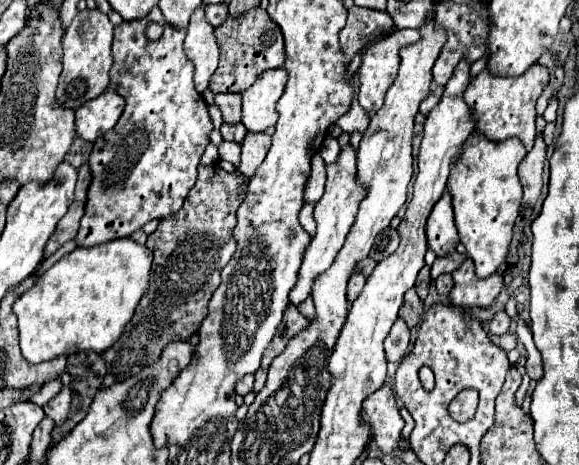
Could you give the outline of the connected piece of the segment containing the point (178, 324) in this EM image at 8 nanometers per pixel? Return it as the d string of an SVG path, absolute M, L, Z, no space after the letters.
M218 162L210 166L198 166L198 180L194 188L188 192L180 212L162 218L158 228L148 236L146 246L150 248L154 256L152 272L150 272L150 286L146 294L140 298L138 308L132 320L126 324L120 340L112 348L102 352L104 360L108 362L110 370L116 374L118 380L124 380L126 376L140 372L150 362L156 362L166 344L176 342L176 340L188 340L194 332L198 332L208 312L208 302L212 298L212 292L220 284L220 270L226 266L226 262L232 258L236 250L236 240L232 236L232 230L236 226L236 210L246 196L246 188L248 188L248 178L242 176L240 172L228 174L226 170L220 168Z

